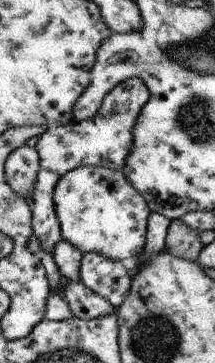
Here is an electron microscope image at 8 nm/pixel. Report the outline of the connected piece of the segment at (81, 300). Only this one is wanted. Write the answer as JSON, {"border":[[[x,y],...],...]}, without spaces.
{"border":[[[81,281],[64,282],[61,296],[69,304],[72,314],[82,320],[94,320],[119,313],[112,303],[91,291]]]}

